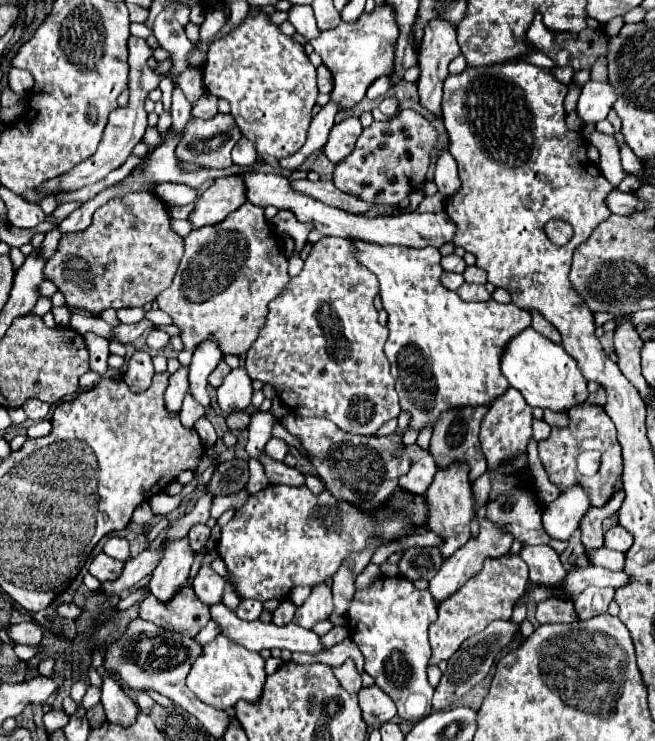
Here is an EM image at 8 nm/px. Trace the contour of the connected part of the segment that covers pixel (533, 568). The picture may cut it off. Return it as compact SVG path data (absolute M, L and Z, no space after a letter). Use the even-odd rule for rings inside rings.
M532 545L532 547L524 547L520 557L528 565L532 583L556 591L556 599L562 601L572 599L572 595L564 595L564 591L560 591L560 583L564 583L566 569L562 567L558 553L554 549L550 549L548 545Z

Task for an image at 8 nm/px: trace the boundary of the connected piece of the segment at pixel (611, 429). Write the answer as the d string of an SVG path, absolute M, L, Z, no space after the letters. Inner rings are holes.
M576 405L570 409L570 425L566 429L552 429L552 435L538 443L538 453L540 453L540 461L548 473L548 479L560 489L568 489L576 483L580 483L588 495L594 507L604 507L610 497L612 497L612 489L616 483L616 477L622 475L622 451L620 451L620 443L616 439L616 427L612 423L612 419L604 413L602 407L596 405ZM586 449L598 449L602 453L602 463L600 463L600 473L596 473L594 477L584 477L578 473L576 469L576 457L586 451Z

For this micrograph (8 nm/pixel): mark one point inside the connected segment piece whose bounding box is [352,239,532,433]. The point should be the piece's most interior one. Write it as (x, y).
(445, 353)

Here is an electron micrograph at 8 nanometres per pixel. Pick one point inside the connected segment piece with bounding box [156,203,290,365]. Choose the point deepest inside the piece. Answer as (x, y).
(229, 272)

